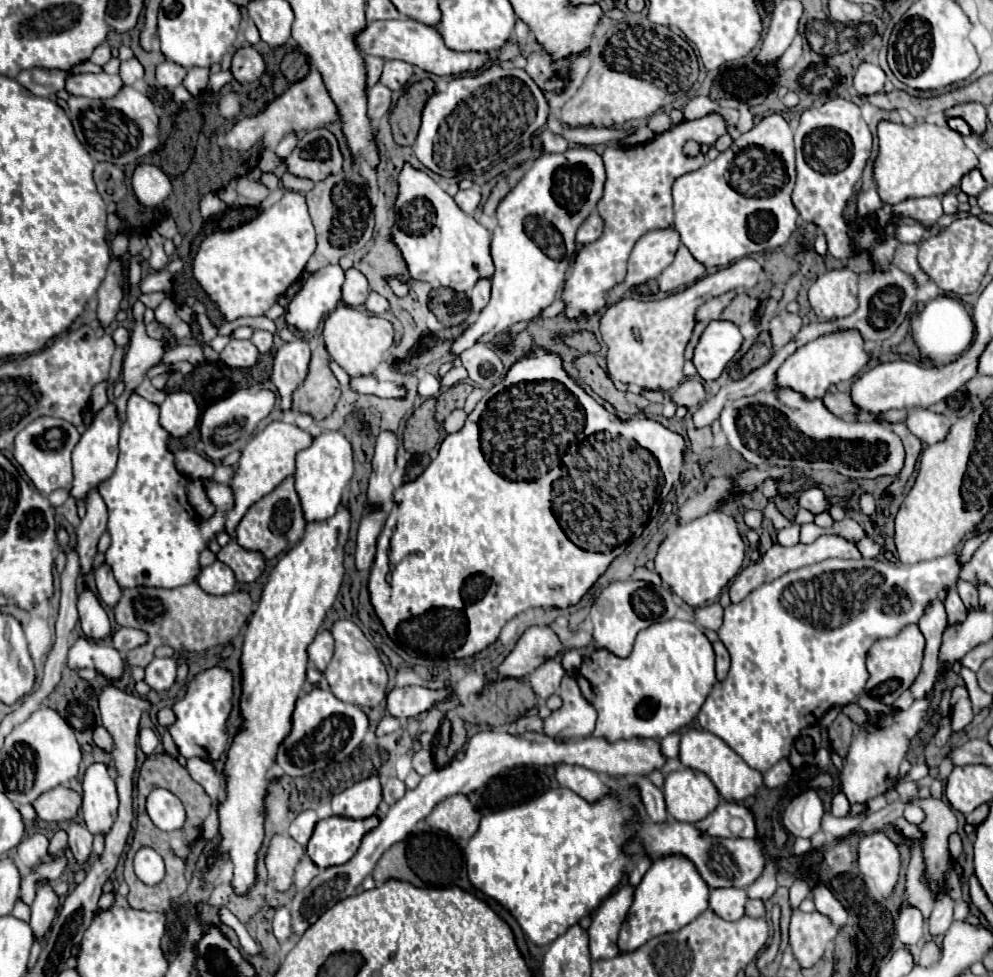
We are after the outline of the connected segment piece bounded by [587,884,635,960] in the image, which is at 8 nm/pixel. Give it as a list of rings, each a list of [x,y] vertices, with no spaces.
[[[623,884],[595,910],[587,930],[591,960],[615,958],[619,954],[619,928],[633,904],[633,892],[635,888],[631,884]]]

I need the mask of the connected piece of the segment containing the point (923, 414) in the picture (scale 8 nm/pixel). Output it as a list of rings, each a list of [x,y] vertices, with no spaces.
[[[911,408],[907,418],[909,430],[927,446],[941,442],[947,438],[947,430],[951,428],[951,420],[943,414],[935,414],[927,408]]]

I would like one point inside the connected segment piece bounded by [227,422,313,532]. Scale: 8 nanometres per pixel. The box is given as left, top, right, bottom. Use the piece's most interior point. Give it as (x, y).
(269, 457)

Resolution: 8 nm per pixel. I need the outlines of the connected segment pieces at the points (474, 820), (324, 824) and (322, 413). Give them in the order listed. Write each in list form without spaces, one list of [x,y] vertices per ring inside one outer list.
[[[455,794],[435,806],[435,810],[427,816],[427,824],[451,834],[453,838],[469,840],[479,828],[479,818],[481,814],[475,810],[469,798],[465,794]]]
[[[329,816],[325,820],[319,820],[309,840],[307,854],[319,868],[345,864],[357,852],[361,838],[373,830],[377,822],[377,816],[361,820]]]
[[[317,344],[313,348],[307,380],[293,392],[293,408],[323,420],[333,412],[339,394],[341,386],[329,368],[329,354],[323,344]]]

